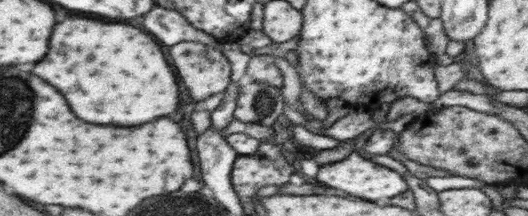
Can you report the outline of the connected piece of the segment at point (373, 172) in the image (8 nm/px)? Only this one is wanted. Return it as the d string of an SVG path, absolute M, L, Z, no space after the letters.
M357 152L337 164L321 166L315 178L329 188L337 188L365 200L393 198L407 190L405 180L397 172L365 160L357 156Z

